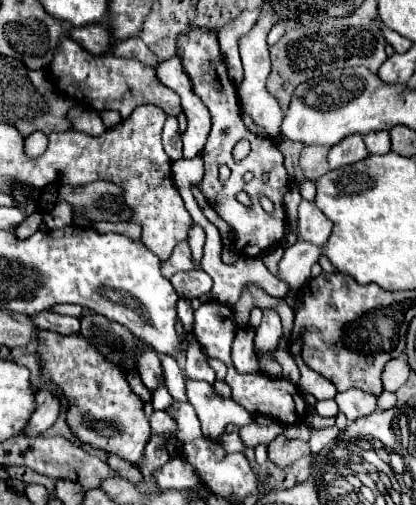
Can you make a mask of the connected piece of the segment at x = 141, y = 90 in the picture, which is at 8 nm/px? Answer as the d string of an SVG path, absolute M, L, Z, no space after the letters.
M70 36L62 38L60 48L56 50L56 56L50 64L50 76L54 78L58 90L66 92L76 102L84 104L86 100L86 104L94 106L94 110L98 112L116 110L120 112L122 120L126 120L126 116L130 116L130 112L140 104L160 106L166 114L174 114L180 110L178 94L158 82L154 68L144 66L136 58L118 58L112 54L92 56Z

